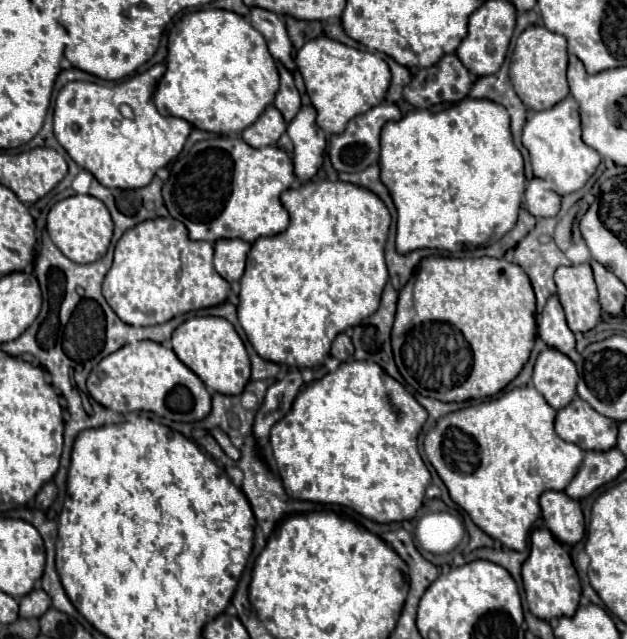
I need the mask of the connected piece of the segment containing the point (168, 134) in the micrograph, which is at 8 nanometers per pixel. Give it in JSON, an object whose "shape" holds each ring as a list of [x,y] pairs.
{"shape":[[[155,65],[119,85],[71,81],[59,91],[53,117],[55,137],[69,157],[93,173],[101,185],[141,189],[151,183],[157,169],[181,153],[191,125],[179,117],[163,117],[153,105],[153,93],[163,73],[165,65]]]}

